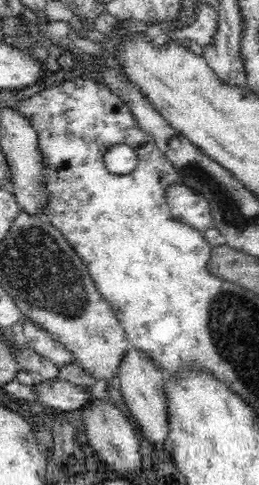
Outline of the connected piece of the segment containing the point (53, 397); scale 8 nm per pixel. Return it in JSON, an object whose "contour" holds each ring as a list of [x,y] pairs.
{"contour":[[[62,380],[53,381],[49,384],[33,385],[33,387],[37,388],[40,403],[65,411],[67,415],[72,411],[82,413],[96,402],[104,403],[96,395],[92,395],[88,389],[76,387]]]}

